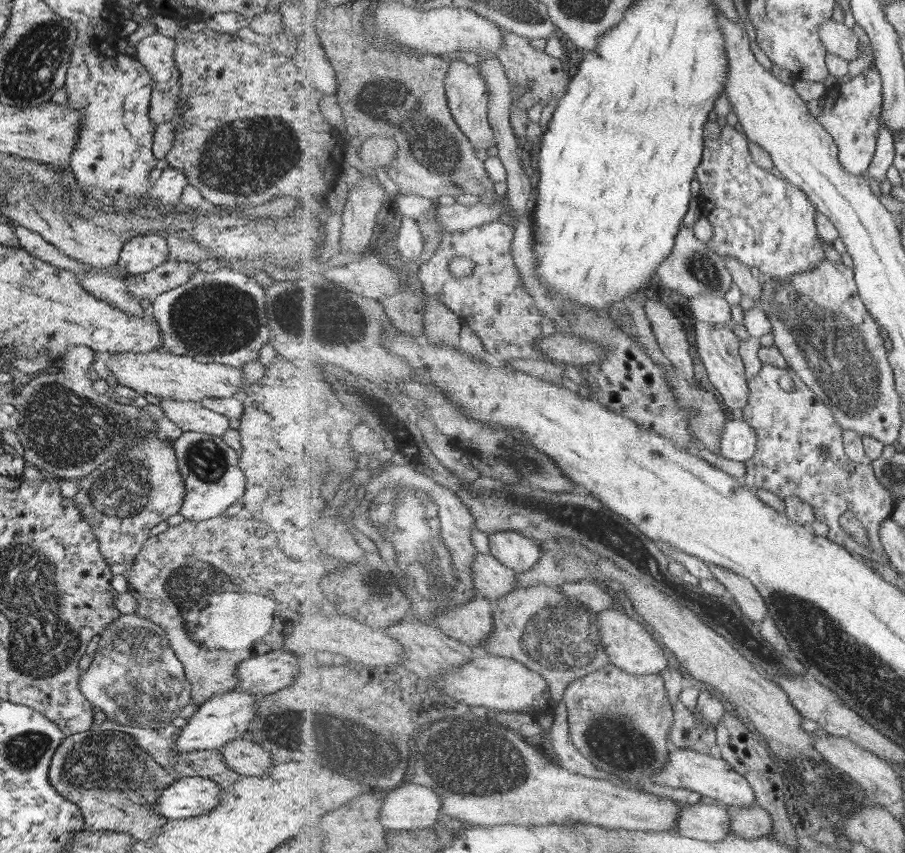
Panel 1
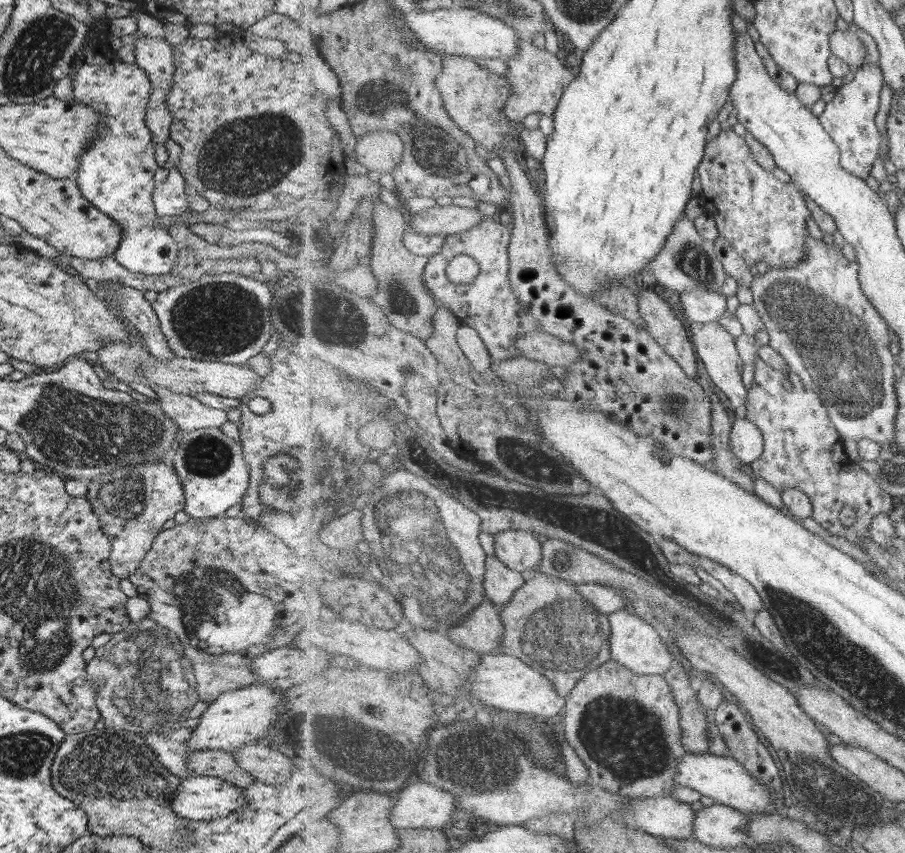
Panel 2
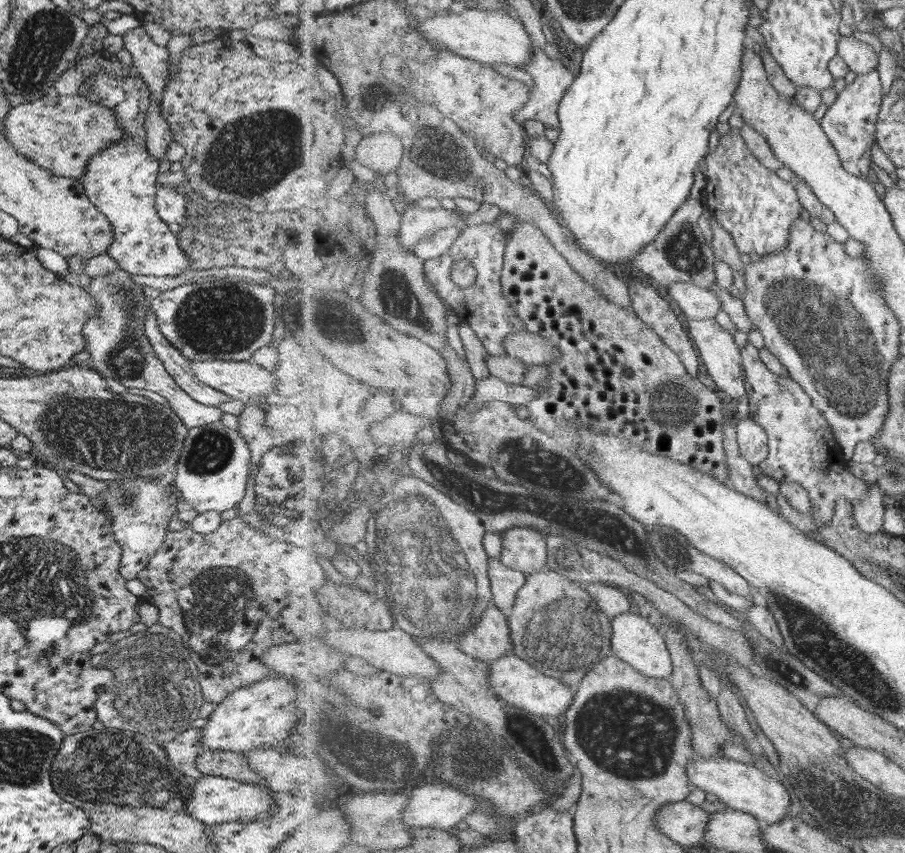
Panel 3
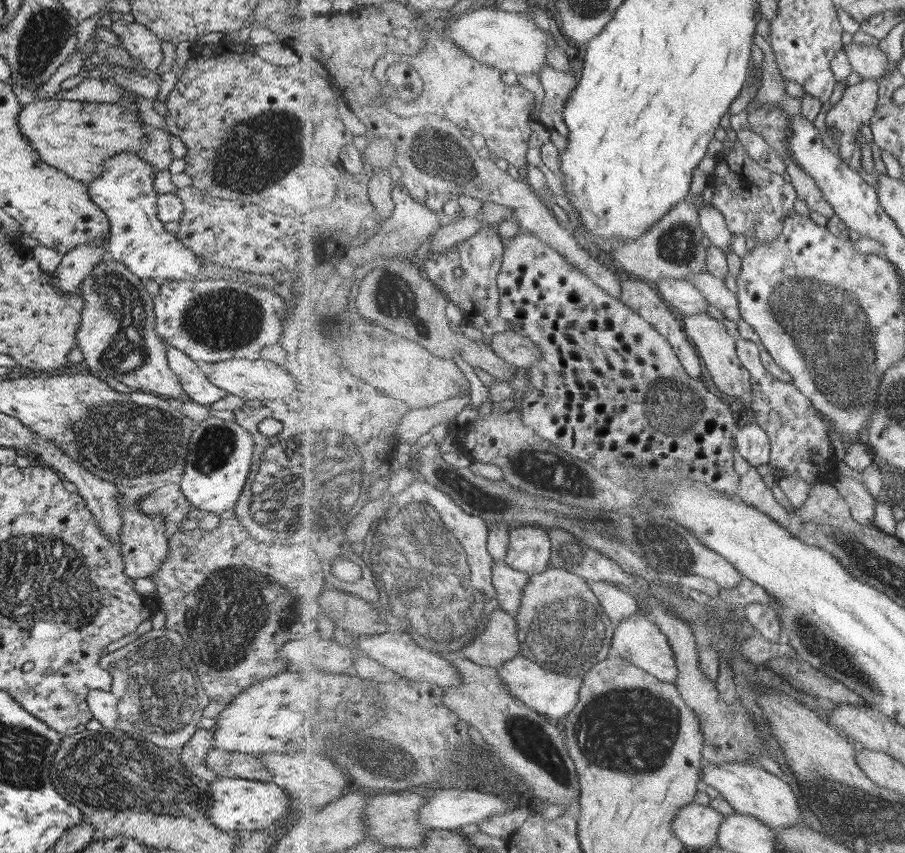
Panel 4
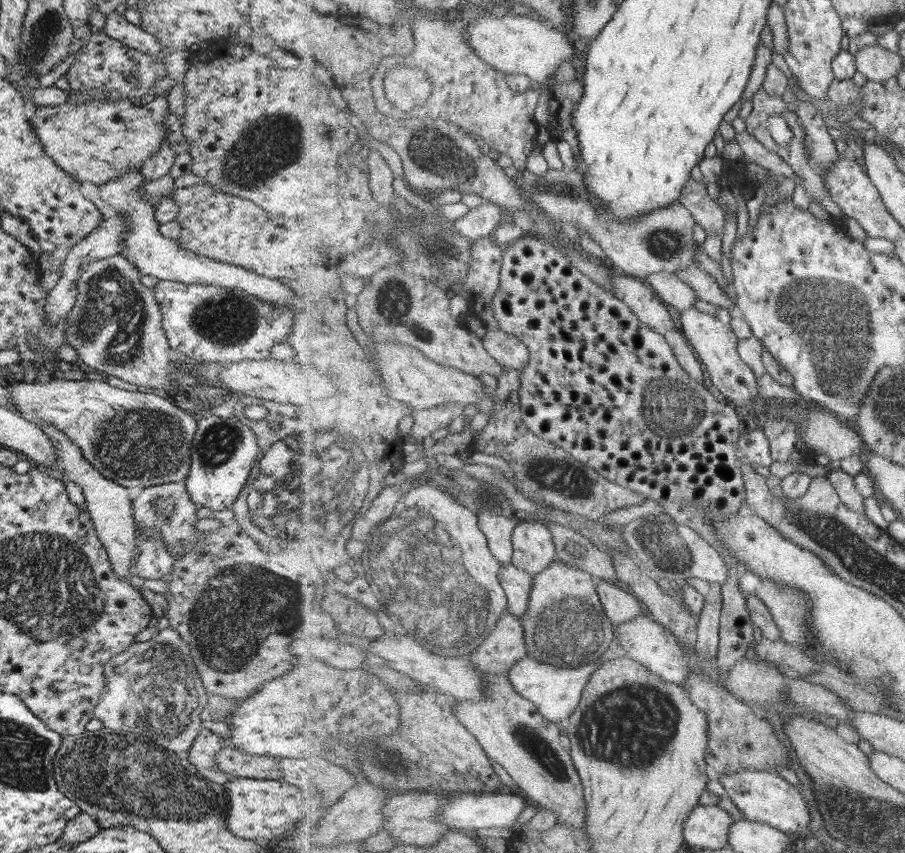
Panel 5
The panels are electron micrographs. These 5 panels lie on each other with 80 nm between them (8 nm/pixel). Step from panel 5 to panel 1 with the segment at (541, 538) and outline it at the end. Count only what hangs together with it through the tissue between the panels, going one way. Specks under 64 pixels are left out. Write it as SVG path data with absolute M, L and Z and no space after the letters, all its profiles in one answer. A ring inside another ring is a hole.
M501 531L490 535L491 554L516 572L532 571L543 546L517 531Z

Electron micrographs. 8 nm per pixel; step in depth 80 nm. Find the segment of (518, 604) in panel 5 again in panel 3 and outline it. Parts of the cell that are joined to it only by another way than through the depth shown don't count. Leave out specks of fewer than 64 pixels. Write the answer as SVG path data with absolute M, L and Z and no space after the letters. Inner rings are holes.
M500 557L490 558L489 576L496 605L511 614L528 575L507 566Z

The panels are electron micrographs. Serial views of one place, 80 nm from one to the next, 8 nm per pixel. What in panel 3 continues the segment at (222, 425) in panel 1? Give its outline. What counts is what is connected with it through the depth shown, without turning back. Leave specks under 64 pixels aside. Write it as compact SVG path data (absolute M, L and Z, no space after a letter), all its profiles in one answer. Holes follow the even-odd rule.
M122 269L109 272L105 276L90 278L87 292L98 304L97 312L82 326L85 339L85 352L89 353L89 367L102 377L113 378L127 388L143 388L163 396L171 409L187 428L206 425L219 421L223 412L214 404L205 405L195 402L181 389L162 362L155 356L149 340L144 334L144 318L149 301L143 295L143 288L137 286L131 275Z

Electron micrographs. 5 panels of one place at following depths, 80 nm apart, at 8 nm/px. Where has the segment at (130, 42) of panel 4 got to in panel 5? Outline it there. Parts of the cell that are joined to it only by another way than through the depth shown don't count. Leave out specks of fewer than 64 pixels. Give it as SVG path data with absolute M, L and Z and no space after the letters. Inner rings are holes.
M115 11L105 16L103 31L109 38L122 42L133 50L142 52L147 56L160 56L160 44L154 36L145 32L139 25L129 24Z

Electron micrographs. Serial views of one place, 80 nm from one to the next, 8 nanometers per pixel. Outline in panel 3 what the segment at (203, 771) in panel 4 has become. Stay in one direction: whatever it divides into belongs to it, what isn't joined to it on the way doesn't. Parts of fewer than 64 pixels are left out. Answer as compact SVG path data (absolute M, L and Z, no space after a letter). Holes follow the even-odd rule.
M189 728L177 735L169 742L158 744L167 756L167 762L179 771L183 776L199 779L202 772L195 768L197 755L203 752L204 748L200 743L201 729Z

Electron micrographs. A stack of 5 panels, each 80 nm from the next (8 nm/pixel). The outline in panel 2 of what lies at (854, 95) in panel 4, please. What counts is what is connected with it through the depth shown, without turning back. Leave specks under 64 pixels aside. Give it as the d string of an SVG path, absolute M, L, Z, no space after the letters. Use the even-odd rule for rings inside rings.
M865 64L855 71L854 79L842 85L832 99L820 121L827 128L840 148L842 167L859 178L872 176L874 164L884 143L883 134L877 123L881 106L881 90L886 79L880 64Z

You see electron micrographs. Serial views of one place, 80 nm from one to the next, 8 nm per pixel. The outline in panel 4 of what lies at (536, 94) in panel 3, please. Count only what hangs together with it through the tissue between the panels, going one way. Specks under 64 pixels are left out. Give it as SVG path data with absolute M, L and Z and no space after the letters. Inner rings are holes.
M544 66L539 70L539 81L542 84L544 97L538 117L533 117L539 122L545 122L549 128L554 128L559 134L567 138L571 131L565 122L563 113L567 101L578 87L578 81L571 71L555 70L551 66Z

